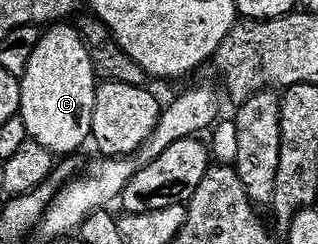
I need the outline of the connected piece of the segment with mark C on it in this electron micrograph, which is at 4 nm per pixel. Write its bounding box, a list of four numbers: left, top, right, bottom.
[21,23,100,155]

